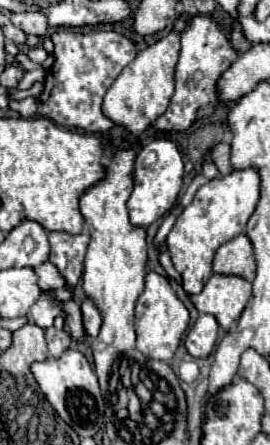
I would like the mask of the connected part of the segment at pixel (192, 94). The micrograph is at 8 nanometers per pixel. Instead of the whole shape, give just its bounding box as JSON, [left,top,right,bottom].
[152,16,236,132]

